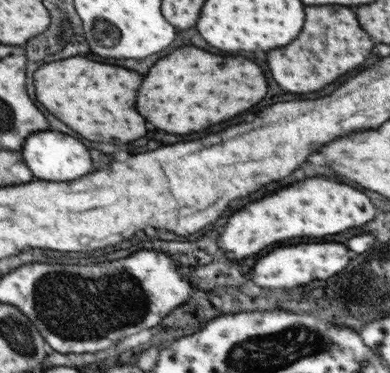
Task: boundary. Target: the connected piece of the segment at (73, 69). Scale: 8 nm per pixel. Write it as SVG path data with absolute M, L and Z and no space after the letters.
M81 56L45 64L43 68L39 68L35 72L35 90L37 90L37 98L43 104L43 108L47 108L53 116L57 116L63 124L73 128L83 138L87 138L91 142L107 142L107 144L109 142L125 144L125 142L145 136L145 132L147 132L145 120L135 108L135 94L137 94L141 82L143 82L143 76L137 72L131 72L131 70L119 68L119 66L99 64L93 60L81 58Z

